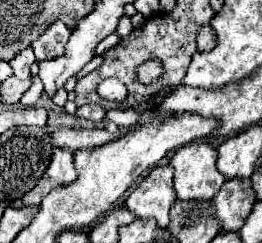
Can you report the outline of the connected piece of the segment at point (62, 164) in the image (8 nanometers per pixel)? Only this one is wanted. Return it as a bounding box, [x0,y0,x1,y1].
[22,150,76,206]

